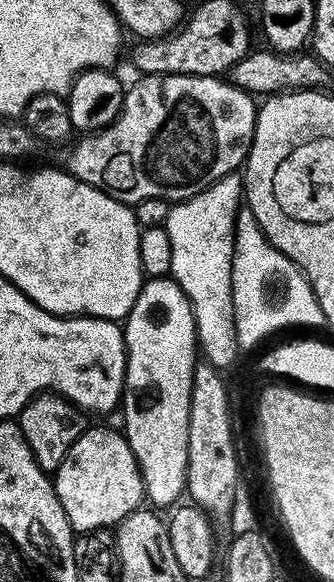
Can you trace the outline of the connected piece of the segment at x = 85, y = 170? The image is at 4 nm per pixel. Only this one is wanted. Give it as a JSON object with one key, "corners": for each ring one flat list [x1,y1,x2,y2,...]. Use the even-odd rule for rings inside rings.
{"corners":[[143,75,123,95,123,106,115,121,99,130,80,136,65,168,81,183,100,189,123,205,134,207,141,199,165,199,169,203,187,201,227,173,236,172,246,162,255,134,257,101,252,94,219,77,193,75]]}

